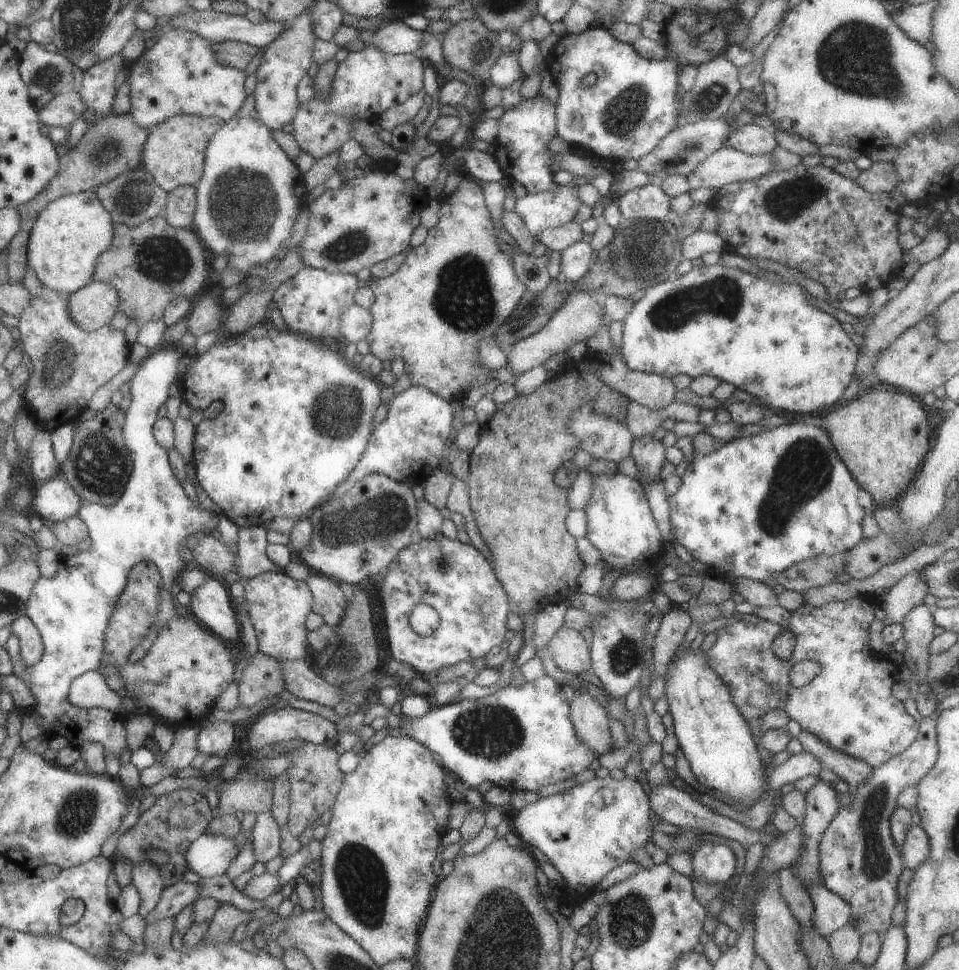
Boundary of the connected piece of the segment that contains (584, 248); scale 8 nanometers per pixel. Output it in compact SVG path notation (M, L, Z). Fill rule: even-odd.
M579 240L560 253L559 277L568 282L578 282L593 264L594 250L590 243Z

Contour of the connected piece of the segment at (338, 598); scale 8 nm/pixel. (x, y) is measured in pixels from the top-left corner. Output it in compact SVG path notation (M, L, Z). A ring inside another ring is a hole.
M314 571L310 572L305 583L313 596L313 611L318 616L322 616L324 624L338 626L348 606L348 588L341 585L336 579L322 576L320 572Z

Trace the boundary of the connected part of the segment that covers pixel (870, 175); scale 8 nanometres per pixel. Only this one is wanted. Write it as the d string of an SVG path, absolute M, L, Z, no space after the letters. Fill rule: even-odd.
M875 161L870 168L860 172L856 182L868 192L891 193L898 184L898 174L892 161Z

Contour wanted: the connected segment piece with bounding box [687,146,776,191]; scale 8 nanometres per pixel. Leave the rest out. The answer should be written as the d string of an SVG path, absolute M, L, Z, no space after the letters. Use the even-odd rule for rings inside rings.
M722 146L702 160L694 172L688 174L688 185L693 191L701 186L719 189L728 183L748 181L774 171L774 156L751 155Z

